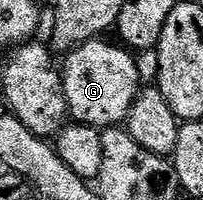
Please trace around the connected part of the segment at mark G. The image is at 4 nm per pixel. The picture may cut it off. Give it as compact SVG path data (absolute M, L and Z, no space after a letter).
M104 39L86 41L71 50L67 54L68 62L64 67L62 65L69 114L79 124L90 125L101 131L127 122L128 113L142 88L140 69L132 58L135 56L127 48L116 45L107 45Z

